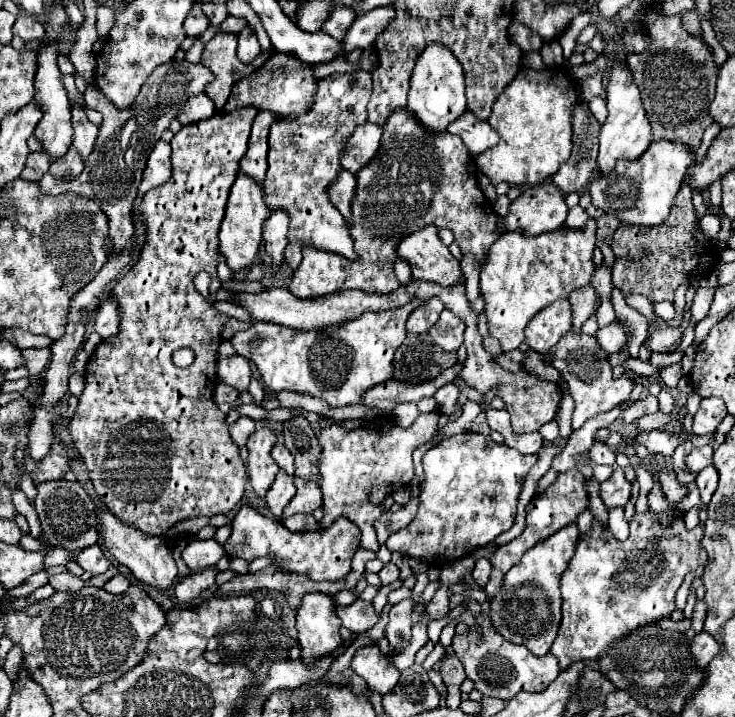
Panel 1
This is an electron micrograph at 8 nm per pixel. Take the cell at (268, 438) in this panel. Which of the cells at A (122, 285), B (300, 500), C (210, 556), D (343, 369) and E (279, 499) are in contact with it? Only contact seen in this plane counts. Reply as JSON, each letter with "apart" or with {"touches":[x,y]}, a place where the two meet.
{"A":{"touches":[247,474]},"B":"apart","C":"apart","D":"apart","E":{"touches":[271,484]}}

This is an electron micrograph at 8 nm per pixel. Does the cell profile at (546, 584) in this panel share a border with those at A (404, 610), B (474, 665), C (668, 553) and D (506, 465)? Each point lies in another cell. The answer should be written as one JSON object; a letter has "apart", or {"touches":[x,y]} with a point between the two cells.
{"A":"apart","B":{"touches":[514,642]},"C":{"touches":[561,596]},"D":"apart"}

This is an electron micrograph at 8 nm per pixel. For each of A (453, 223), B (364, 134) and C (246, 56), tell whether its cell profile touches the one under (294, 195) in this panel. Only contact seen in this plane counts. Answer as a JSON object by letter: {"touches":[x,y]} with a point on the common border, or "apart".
{"A":{"touches":[332,252]},"B":{"touches":[347,144]},"C":"apart"}

